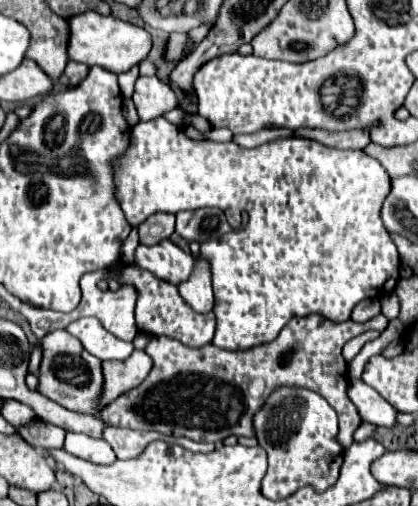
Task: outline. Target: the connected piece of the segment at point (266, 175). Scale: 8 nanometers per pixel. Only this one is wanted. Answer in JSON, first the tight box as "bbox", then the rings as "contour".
{"bbox":[113,76,401,350],"contour":[[[139,76],[133,102],[139,118],[149,122],[139,122],[131,128],[127,152],[113,162],[115,198],[129,224],[141,224],[153,212],[177,212],[203,206],[217,206],[227,218],[237,218],[237,222],[243,222],[243,212],[249,216],[245,228],[231,230],[201,244],[199,256],[211,262],[213,274],[217,316],[215,346],[247,350],[269,344],[293,316],[319,314],[331,322],[345,322],[355,304],[365,298],[377,298],[385,282],[387,292],[395,288],[401,262],[379,218],[391,184],[387,172],[375,158],[361,150],[335,150],[305,138],[281,138],[259,148],[241,148],[235,142],[225,142],[213,150],[211,142],[193,142],[181,128],[159,118],[165,112],[161,112],[161,80],[157,76]]]}

